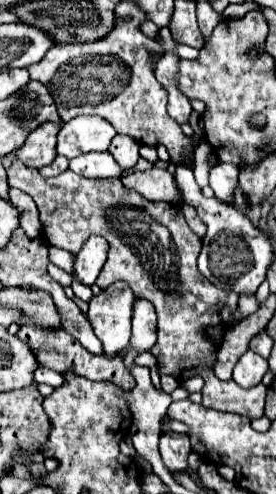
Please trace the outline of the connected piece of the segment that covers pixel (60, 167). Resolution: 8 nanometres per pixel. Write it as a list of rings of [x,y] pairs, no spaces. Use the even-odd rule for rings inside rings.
[[[57,157],[49,167],[43,167],[43,169],[39,169],[39,173],[43,175],[43,177],[57,177],[57,175],[61,175],[63,171],[67,171],[67,165],[69,165],[69,161],[65,159],[65,157]]]

